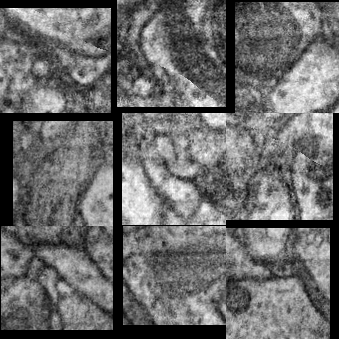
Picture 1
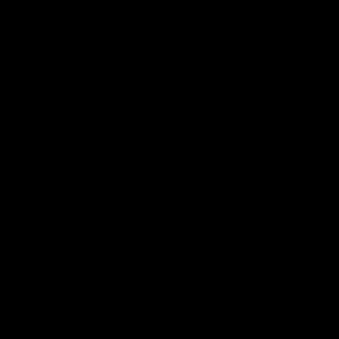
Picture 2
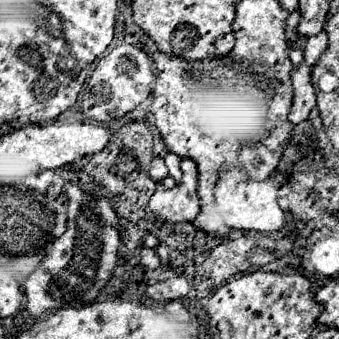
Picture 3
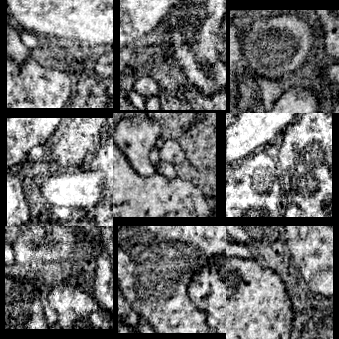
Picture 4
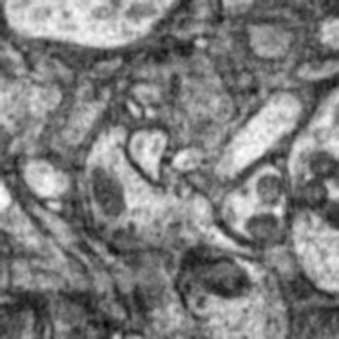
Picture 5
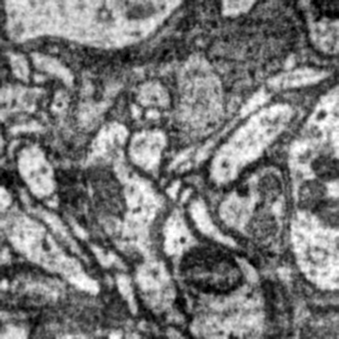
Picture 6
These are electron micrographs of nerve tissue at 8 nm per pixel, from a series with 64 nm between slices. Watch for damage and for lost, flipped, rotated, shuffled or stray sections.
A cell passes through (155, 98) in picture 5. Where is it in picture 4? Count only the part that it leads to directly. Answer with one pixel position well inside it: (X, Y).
(145, 86)

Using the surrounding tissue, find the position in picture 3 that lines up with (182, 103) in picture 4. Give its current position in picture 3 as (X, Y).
(128, 218)

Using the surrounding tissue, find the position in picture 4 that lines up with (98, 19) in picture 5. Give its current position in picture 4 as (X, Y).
(105, 14)

